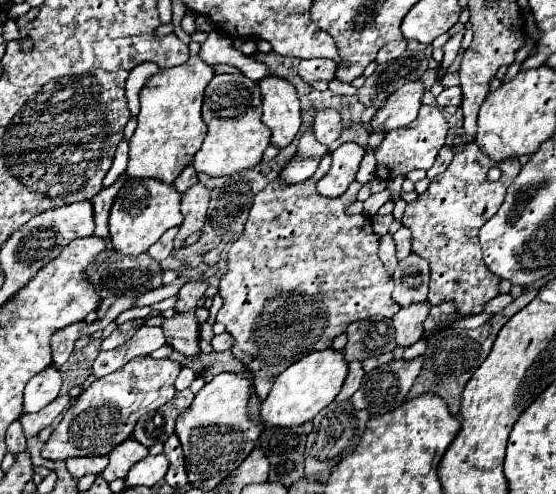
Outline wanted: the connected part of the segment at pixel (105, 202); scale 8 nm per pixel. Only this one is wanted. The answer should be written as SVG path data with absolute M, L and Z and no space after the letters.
M120 177L112 187L108 189L102 189L94 199L92 199L92 205L94 205L94 223L96 223L96 229L92 235L96 237L102 237L104 241L108 241L108 215L110 215L110 207L114 203L114 197L116 193L120 191L124 183L124 177Z

